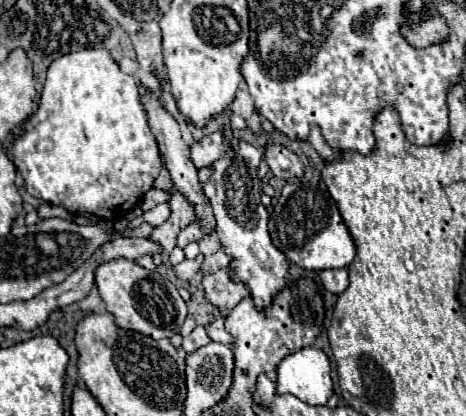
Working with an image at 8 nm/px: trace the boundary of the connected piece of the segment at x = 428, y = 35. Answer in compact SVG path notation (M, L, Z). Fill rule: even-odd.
M434 17L434 19L424 19L422 23L416 23L414 27L406 27L402 29L402 33L410 45L428 47L432 43L444 41L448 35L448 27L442 17Z

